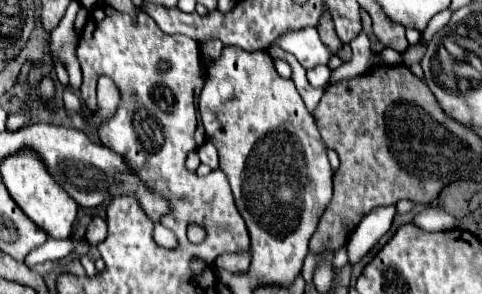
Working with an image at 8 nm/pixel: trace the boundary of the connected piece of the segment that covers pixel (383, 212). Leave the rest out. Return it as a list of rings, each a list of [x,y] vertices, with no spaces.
[[[381,207],[373,209],[373,213],[365,215],[357,229],[351,233],[347,249],[349,249],[349,263],[357,263],[391,227],[395,217],[395,207]]]

